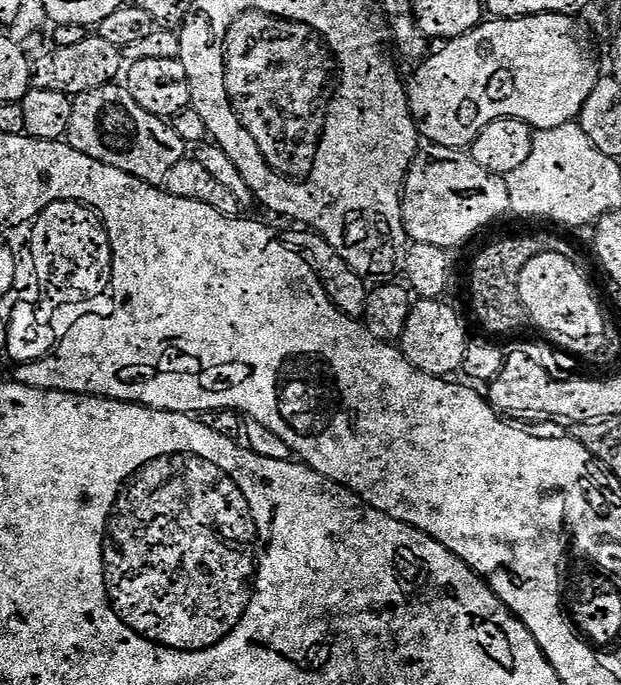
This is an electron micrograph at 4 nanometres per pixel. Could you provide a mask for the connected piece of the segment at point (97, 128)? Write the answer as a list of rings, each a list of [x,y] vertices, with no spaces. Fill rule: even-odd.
[[[113,82],[72,100],[72,113],[66,122],[67,143],[106,166],[114,166],[148,184],[163,185],[165,172],[174,162],[185,159],[186,145],[174,134],[171,123],[142,110],[127,87],[118,85]]]

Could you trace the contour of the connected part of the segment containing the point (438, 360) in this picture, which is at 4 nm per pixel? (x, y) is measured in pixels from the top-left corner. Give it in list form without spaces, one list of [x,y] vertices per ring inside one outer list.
[[[417,299],[410,310],[410,318],[406,322],[406,330],[398,342],[404,356],[418,370],[431,376],[452,378],[464,366],[470,333],[464,329],[464,320],[443,299]]]

